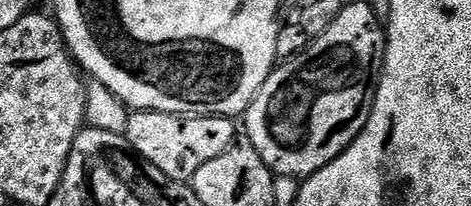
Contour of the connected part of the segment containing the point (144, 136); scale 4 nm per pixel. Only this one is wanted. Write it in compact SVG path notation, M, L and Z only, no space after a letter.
M133 111L124 136L140 155L155 165L155 169L167 173L167 177L175 181L189 183L207 161L219 157L219 153L227 153L227 149L233 146L239 135L238 124L236 127L233 123L236 122L224 115L186 117L158 111Z

